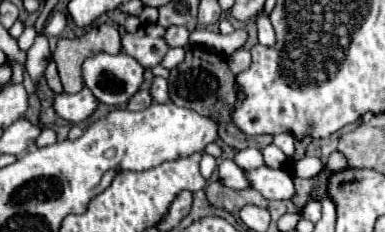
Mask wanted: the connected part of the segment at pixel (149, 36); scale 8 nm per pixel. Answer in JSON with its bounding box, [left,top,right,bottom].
[122,24,168,68]

